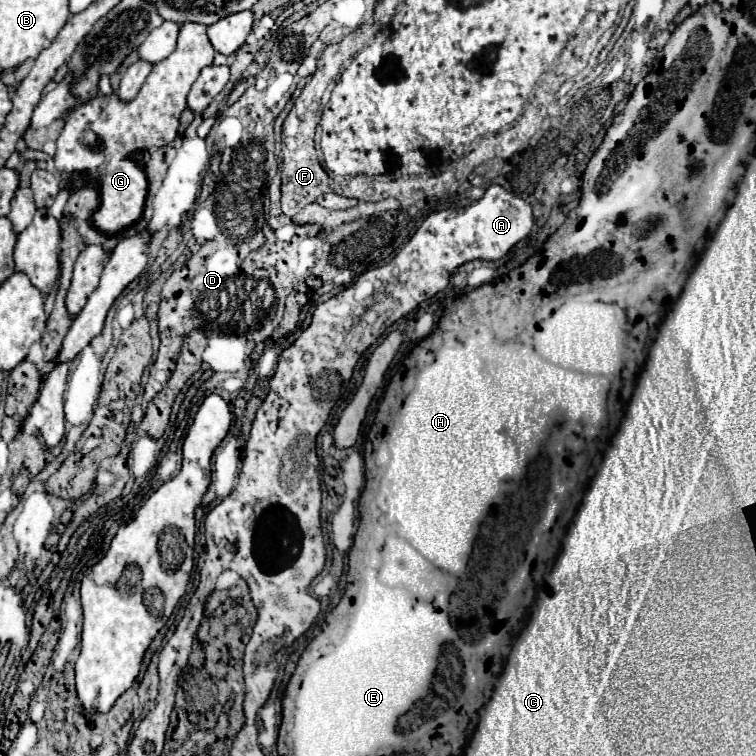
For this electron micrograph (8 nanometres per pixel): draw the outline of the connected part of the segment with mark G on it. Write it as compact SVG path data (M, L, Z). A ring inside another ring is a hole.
M184 23L180 27L178 35L178 47L162 65L154 65L150 75L146 77L140 93L136 95L134 101L122 103L118 101L116 93L112 95L98 95L90 103L80 105L76 111L68 113L66 125L62 135L56 141L56 155L54 155L54 165L58 171L86 171L90 177L94 177L100 183L100 209L92 215L92 223L98 231L106 235L118 235L130 225L134 225L142 217L144 201L148 195L148 181L146 174L133 160L128 159L130 153L138 149L148 149L148 147L162 147L174 141L176 131L178 131L178 117L186 109L186 95L192 87L192 83L198 79L200 71L208 65L212 65L214 59L214 47L210 45L210 39L206 35L206 27L198 23Z

